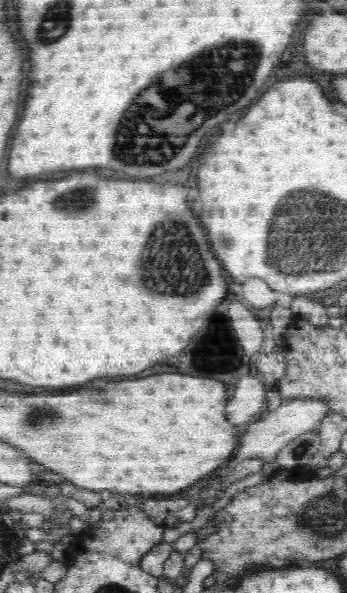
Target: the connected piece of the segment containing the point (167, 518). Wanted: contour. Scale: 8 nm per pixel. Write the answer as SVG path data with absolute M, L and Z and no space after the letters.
M145 497L145 501L139 506L138 512L143 512L154 521L162 530L174 528L180 524L180 512L190 506L190 499L180 498L176 500L155 500Z

